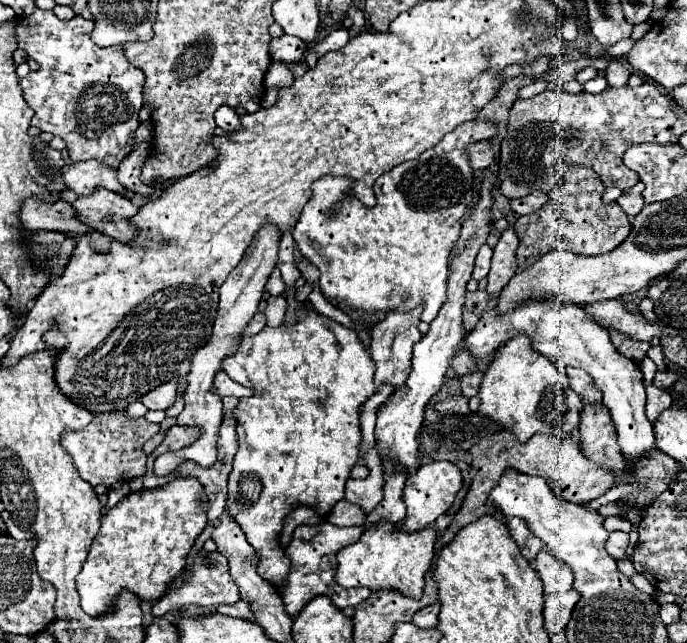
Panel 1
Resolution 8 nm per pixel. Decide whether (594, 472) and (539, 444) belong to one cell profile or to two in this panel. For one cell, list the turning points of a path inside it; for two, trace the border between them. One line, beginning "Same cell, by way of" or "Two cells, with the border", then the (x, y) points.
Same cell, by way of (591, 475), (557, 469)

